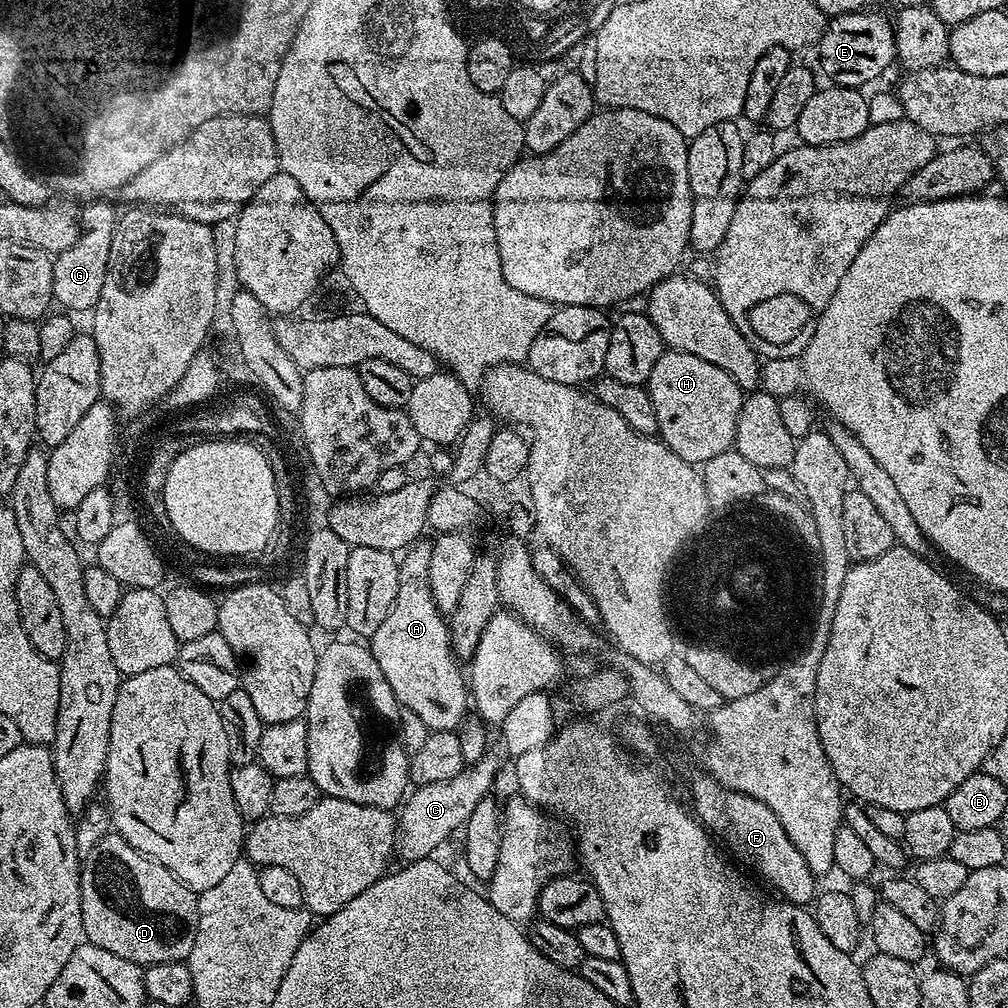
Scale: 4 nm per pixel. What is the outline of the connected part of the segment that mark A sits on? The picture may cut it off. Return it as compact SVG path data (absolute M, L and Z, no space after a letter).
M416 542L403 553L398 574L398 595L390 614L386 614L382 626L370 638L370 647L378 670L386 674L390 690L394 690L396 702L401 709L409 708L426 722L429 732L456 732L464 717L470 712L470 688L466 676L460 673L461 665L452 654L452 643L448 637L448 621L445 613L438 610L430 586L430 547L427 543Z

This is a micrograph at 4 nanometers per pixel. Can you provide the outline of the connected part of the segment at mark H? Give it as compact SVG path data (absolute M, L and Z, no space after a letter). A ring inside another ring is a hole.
M665 350L658 362L654 362L654 370L650 370L646 387L650 402L654 402L654 418L659 439L687 464L703 466L710 458L729 451L735 445L738 414L745 393L736 384L735 378L726 374L726 370L718 370L714 362L706 362L706 358L694 358L694 354Z

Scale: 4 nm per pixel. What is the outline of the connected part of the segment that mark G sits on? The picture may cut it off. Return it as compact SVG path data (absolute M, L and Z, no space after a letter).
M100 200L90 203L88 206L90 230L85 229L74 246L60 252L59 256L53 259L52 296L53 301L61 309L73 313L84 310L88 312L96 306L108 269L110 242L117 219L117 212L115 213L108 203Z

